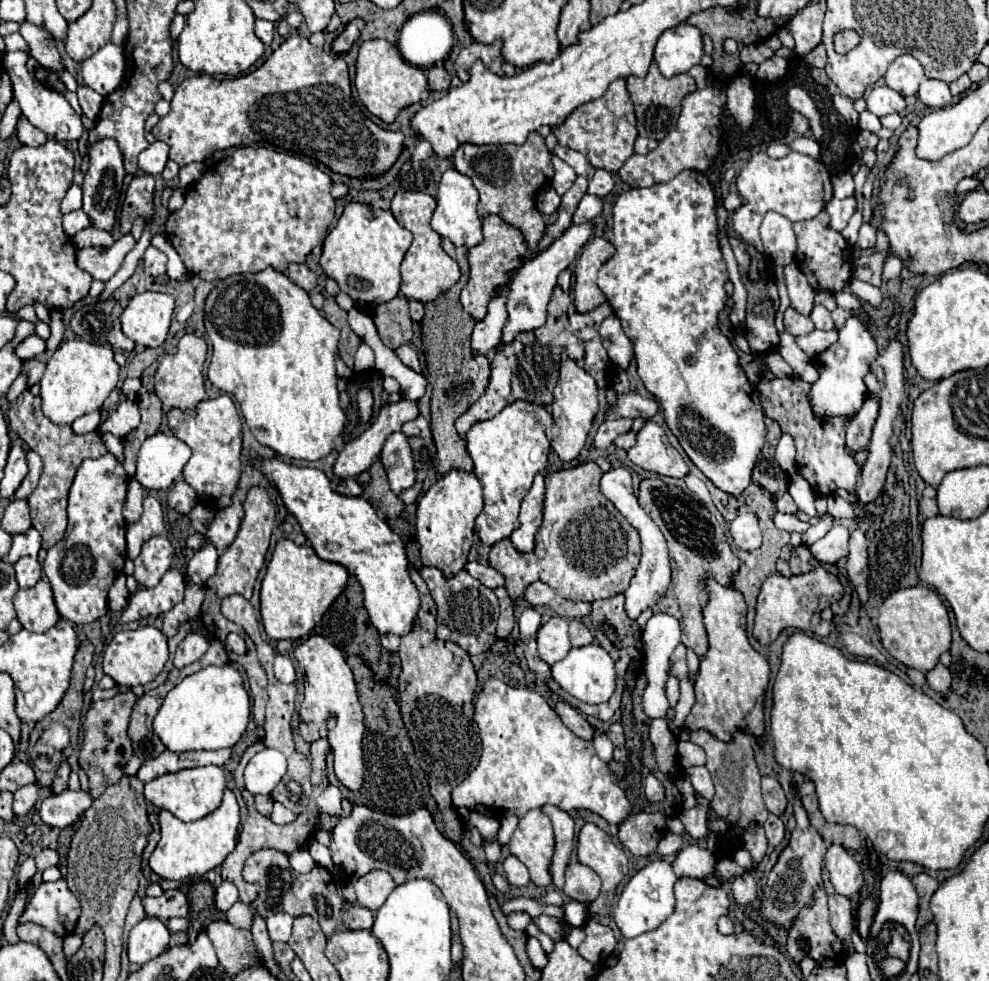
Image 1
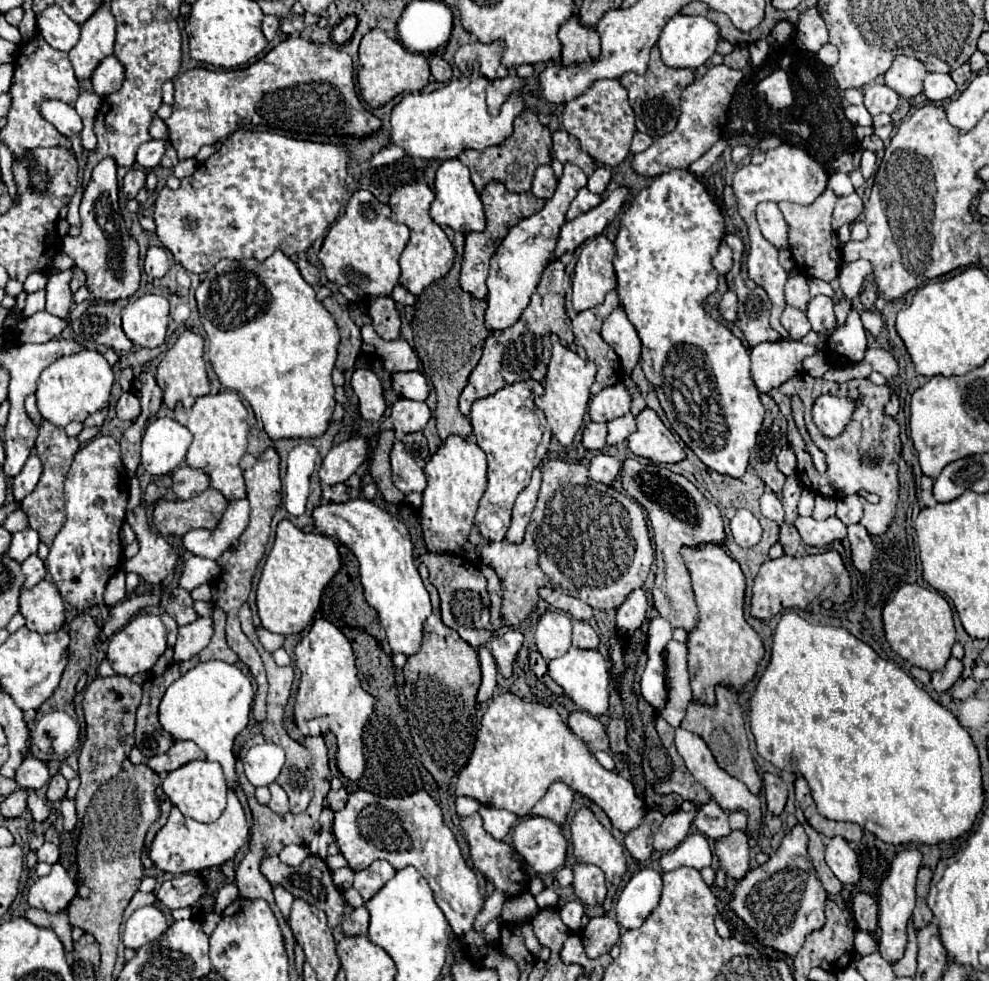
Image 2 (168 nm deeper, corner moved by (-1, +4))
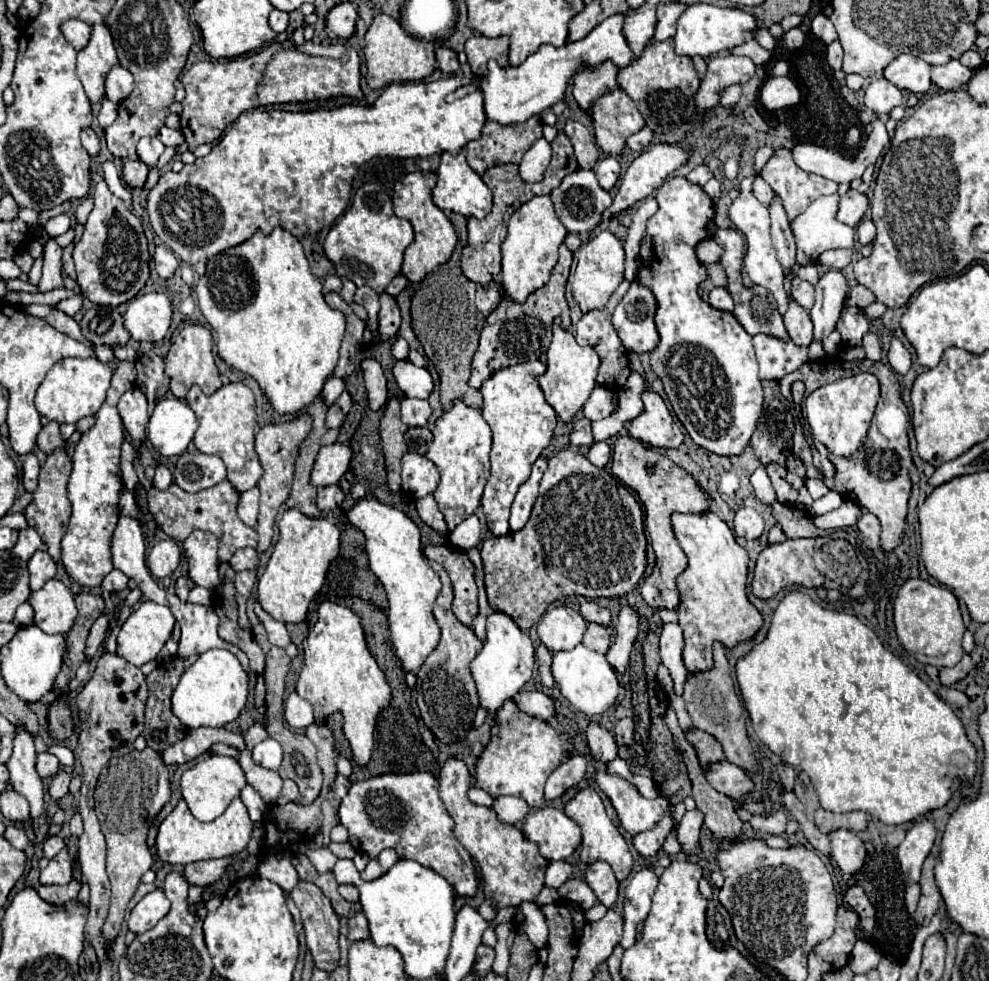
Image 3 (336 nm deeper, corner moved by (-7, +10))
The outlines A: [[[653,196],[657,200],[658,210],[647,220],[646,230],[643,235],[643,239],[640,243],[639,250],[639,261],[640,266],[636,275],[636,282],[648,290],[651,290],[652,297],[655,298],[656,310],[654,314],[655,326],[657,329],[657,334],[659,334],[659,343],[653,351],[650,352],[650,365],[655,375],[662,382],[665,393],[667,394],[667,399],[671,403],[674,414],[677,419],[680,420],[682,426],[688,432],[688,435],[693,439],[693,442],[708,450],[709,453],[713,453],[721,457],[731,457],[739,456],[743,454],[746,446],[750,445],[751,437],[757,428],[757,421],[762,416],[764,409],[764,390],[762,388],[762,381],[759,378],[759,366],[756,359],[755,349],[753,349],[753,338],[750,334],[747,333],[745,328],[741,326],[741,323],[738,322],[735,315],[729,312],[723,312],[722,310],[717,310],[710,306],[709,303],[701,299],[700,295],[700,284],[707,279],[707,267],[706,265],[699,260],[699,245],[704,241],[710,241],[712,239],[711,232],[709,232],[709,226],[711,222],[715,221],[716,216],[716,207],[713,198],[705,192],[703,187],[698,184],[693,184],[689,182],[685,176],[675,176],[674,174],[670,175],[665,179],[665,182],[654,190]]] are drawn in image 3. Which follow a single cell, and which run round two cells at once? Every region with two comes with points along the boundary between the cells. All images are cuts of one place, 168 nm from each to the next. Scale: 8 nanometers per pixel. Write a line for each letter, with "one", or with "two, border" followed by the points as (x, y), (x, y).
A: one

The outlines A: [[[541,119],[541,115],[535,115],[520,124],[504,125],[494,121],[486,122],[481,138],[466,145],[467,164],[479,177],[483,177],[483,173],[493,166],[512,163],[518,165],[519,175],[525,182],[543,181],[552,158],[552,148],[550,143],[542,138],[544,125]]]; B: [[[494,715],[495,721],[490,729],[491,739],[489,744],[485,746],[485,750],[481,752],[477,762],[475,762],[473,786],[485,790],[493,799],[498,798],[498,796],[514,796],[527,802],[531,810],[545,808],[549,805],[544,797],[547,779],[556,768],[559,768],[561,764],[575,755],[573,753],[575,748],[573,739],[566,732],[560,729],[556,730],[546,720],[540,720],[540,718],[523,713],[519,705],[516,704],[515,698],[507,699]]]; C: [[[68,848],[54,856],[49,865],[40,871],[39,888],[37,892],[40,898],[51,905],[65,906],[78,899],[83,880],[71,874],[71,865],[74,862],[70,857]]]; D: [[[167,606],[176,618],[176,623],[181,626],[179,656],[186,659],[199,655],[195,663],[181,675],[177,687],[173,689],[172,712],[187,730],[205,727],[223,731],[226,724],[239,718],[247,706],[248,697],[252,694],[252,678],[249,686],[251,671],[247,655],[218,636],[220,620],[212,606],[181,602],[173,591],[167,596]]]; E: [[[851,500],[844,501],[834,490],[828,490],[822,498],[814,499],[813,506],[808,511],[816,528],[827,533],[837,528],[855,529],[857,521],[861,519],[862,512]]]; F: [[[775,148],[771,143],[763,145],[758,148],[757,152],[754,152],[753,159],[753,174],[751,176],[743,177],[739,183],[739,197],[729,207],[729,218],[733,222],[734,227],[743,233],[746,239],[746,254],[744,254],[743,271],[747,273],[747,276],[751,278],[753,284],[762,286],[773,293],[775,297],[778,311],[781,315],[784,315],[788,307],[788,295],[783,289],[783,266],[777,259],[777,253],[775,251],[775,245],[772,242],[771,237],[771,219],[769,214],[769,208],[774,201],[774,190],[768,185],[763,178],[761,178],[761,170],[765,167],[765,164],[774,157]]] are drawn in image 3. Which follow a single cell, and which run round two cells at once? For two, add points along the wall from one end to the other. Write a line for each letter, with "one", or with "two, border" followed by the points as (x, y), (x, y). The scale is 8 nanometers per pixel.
A: two, border (541, 138), (522, 156), (518, 165)
B: one
C: two, border (75, 877), (65, 885), (39, 884)
D: two, border (199, 655), (206, 649), (214, 647), (226, 648), (236, 657), (249, 674)
E: two, border (844, 501), (834, 509), (811, 516)
F: two, border (759, 175), (752, 182), (752, 194), (768, 209)

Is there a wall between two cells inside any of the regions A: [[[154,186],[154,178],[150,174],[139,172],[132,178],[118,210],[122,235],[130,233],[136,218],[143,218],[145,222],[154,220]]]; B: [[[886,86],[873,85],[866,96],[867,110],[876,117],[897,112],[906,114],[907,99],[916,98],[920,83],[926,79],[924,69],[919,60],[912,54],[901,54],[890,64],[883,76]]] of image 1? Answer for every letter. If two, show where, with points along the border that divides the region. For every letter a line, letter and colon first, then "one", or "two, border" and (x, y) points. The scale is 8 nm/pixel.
A: one
B: two, border (886, 85), (895, 89), (906, 99)

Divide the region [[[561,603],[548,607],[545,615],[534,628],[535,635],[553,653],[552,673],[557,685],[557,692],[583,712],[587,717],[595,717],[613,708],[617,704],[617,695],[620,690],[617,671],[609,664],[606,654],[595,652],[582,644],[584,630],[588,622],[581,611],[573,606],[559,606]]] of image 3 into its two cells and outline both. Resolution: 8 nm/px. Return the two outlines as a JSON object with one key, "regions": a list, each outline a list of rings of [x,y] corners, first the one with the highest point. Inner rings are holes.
{"regions":[[[[561,603],[548,607],[545,615],[534,628],[535,635],[550,652],[573,650],[582,643],[584,630],[588,622],[585,621],[581,611],[573,606],[559,606]]],[[[582,643],[573,650],[553,653],[552,673],[557,685],[557,692],[583,712],[587,717],[595,717],[613,708],[617,704],[617,695],[620,690],[617,671],[609,664],[606,654],[595,652]]]]}

